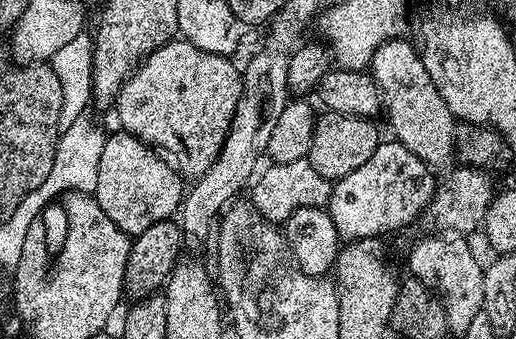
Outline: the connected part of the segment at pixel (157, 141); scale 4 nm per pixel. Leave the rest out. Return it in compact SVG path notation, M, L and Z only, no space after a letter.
M186 39L171 40L166 46L149 54L121 86L120 95L114 101L116 116L120 119L119 127L144 144L151 144L181 177L204 176L224 147L228 128L232 125L244 89L241 69L235 68L231 63L233 61L229 57L206 53Z

